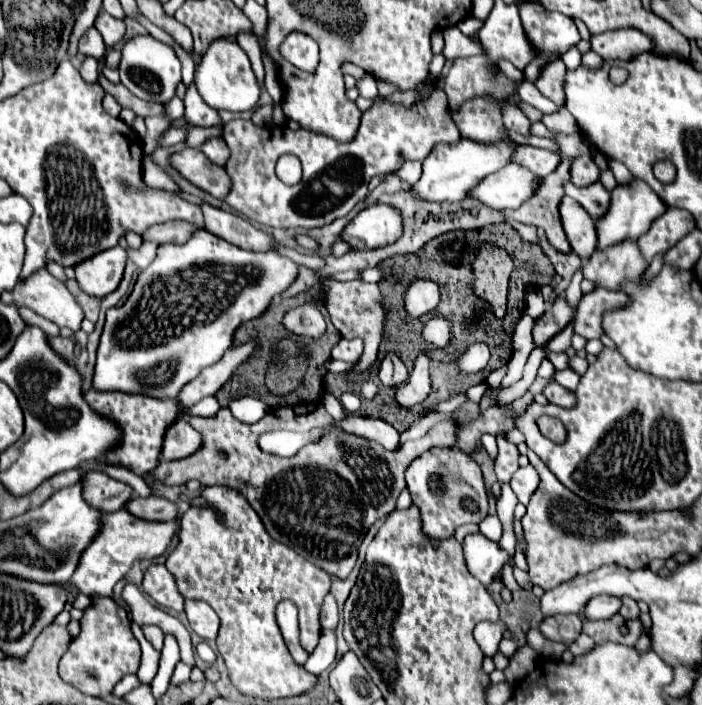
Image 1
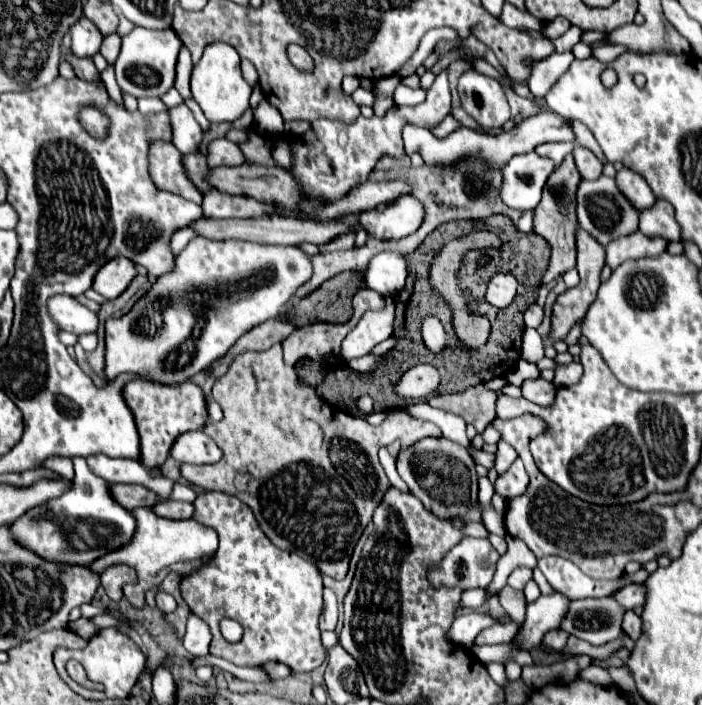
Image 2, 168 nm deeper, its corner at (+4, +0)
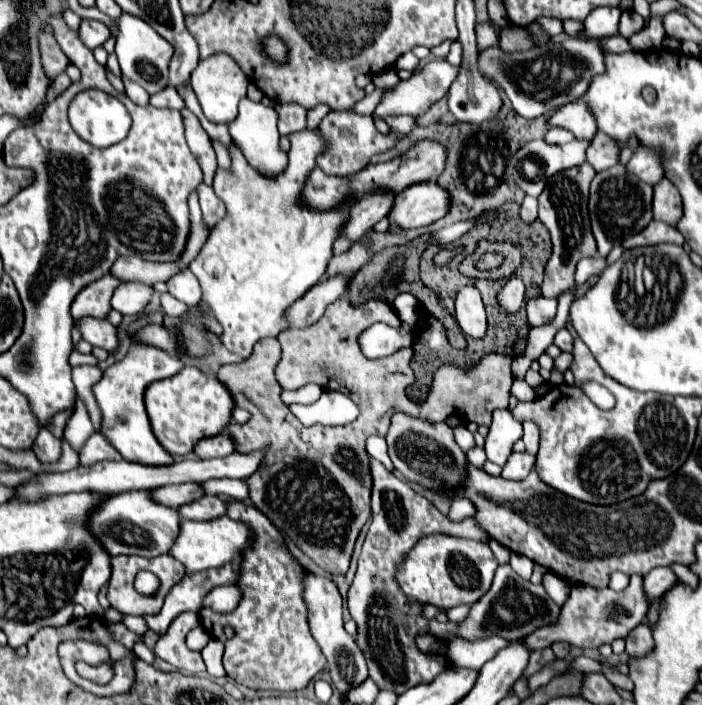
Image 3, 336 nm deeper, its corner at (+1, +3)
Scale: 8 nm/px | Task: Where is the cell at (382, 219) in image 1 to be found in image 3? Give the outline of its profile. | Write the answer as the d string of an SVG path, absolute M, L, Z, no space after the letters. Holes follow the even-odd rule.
M434 181L414 183L396 195L388 219L404 229L426 227L448 213L448 193Z

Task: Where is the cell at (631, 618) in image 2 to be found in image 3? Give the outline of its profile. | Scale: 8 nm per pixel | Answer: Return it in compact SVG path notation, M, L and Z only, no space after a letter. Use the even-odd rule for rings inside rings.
M646 623L638 625L628 637L626 637L626 653L628 657L644 657L648 653L652 653L654 649L654 639L652 639L652 631Z

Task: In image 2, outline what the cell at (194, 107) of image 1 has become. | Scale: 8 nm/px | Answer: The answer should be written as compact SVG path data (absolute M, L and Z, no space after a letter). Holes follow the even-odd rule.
M179 104L169 110L169 116L171 116L171 128L173 128L173 138L171 138L173 146L183 154L195 152L197 144L203 138L203 130L197 124L193 112L185 104Z

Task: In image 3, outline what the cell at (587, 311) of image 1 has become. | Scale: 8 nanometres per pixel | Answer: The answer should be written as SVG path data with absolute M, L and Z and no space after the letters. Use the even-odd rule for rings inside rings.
M560 329L556 335L554 335L554 345L560 347L560 351L572 351L572 335L568 333L568 329Z

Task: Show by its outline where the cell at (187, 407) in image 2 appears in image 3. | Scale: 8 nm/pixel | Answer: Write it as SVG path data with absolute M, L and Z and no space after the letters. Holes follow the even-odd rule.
M186 365L174 377L152 383L146 389L146 411L152 423L152 431L160 445L170 455L182 457L194 451L194 445L204 437L222 433L232 421L234 401L228 389L218 381L216 375L208 375L194 365Z

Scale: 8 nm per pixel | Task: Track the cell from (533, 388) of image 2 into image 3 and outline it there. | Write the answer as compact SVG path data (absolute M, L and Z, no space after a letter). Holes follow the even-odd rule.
M516 379L514 385L512 385L512 395L518 399L518 401L534 401L536 395L534 395L534 389L524 381L524 379Z

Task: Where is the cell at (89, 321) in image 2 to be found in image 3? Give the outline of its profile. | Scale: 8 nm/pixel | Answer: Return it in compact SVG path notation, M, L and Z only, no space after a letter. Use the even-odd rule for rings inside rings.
M84 317L74 321L76 329L82 333L82 337L92 343L92 347L102 347L108 353L116 353L120 337L118 337L118 329L108 323L106 319L94 319L94 317Z

